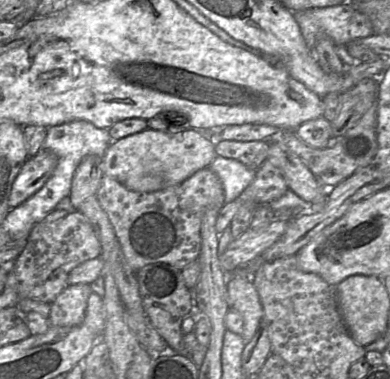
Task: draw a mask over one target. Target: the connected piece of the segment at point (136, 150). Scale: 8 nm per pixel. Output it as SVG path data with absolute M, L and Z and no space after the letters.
M147 128L141 132L113 141L102 158L102 172L130 190L137 192L154 192L182 183L198 170L209 167L215 153L214 139L193 128L180 133L166 133Z

